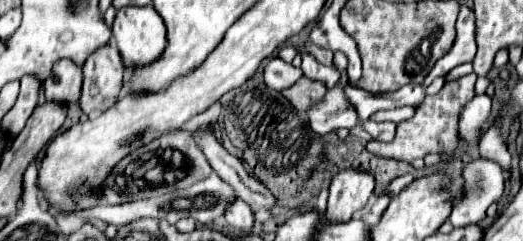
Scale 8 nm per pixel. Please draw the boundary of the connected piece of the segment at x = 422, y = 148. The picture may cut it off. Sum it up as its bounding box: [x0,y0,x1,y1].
[367,73,477,163]

